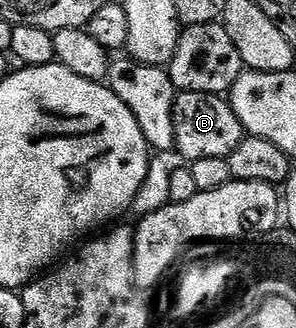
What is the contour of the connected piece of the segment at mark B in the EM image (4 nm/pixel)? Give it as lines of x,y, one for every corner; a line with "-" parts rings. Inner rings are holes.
178,91
173,102
175,121
175,151
181,154
186,164
203,161
203,157
228,159
241,142
246,139
244,125
235,117
235,109
228,98
211,93
191,93

